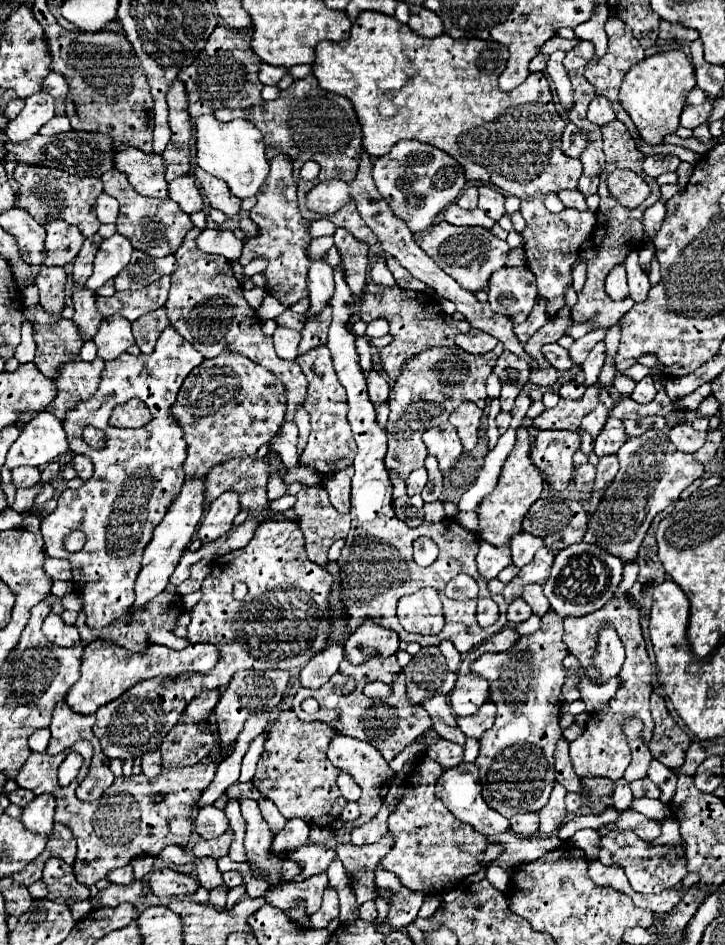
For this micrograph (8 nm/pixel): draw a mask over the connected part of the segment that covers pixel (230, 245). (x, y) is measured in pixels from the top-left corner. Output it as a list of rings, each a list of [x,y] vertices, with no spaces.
[[[202,230],[196,238],[196,246],[206,254],[226,256],[230,262],[236,262],[242,254],[242,240],[238,240],[230,230]]]

